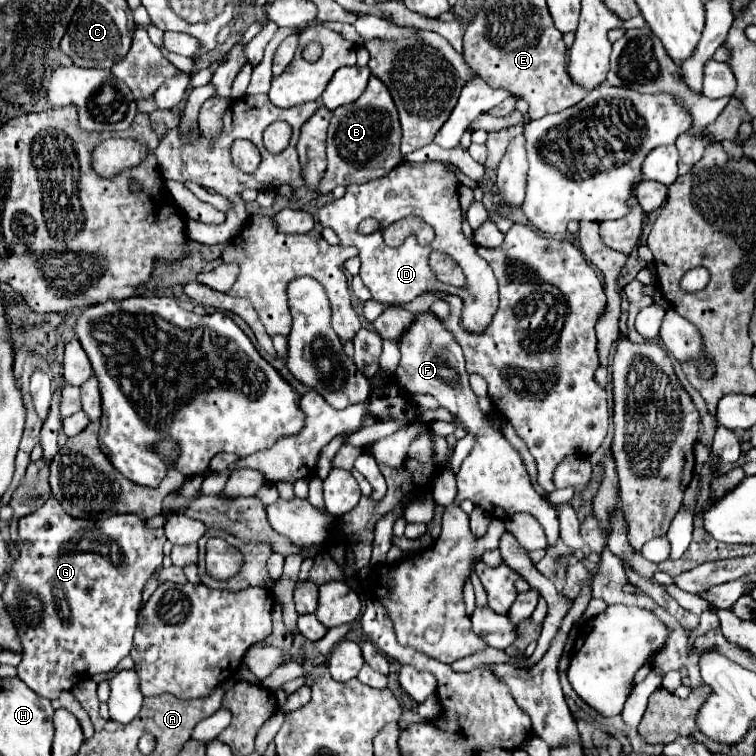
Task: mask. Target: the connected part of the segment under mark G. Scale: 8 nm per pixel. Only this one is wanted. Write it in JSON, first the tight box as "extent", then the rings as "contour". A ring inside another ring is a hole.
{"extent":[1,497,165,699],"contour":[[[51,497],[37,511],[21,517],[17,533],[19,537],[15,545],[19,549],[19,557],[13,561],[7,573],[7,585],[1,595],[23,643],[23,659],[17,665],[17,673],[19,679],[25,681],[41,697],[57,699],[63,689],[71,689],[75,687],[75,683],[91,675],[113,671],[115,665],[125,655],[129,655],[137,627],[137,613],[141,607],[141,591],[149,575],[163,561],[165,533],[161,527],[147,527],[143,519],[131,513],[111,515],[103,521],[73,519],[63,511],[55,497]],[[91,531],[103,533],[105,545],[101,553],[67,549],[67,545],[73,543],[79,533],[87,535]]]}

